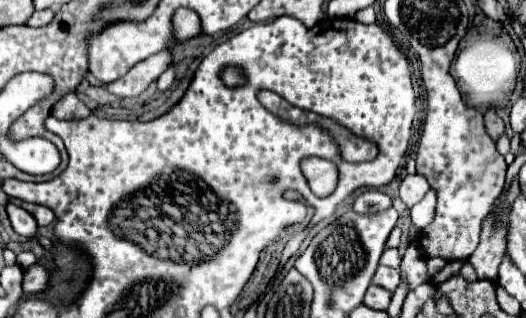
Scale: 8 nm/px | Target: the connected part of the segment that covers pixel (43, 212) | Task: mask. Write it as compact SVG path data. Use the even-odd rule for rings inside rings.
M25 202L25 210L31 212L35 218L41 218L41 226L49 226L53 222L53 212L47 208L47 206L41 206L41 204L27 204Z

